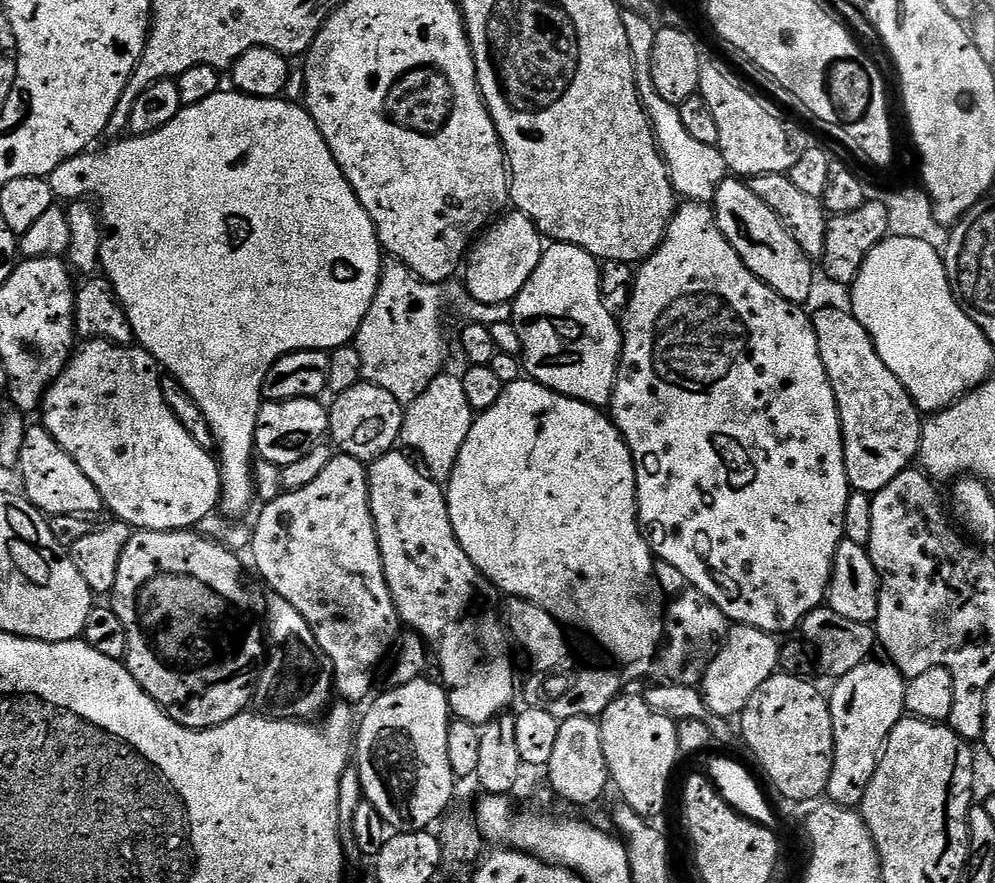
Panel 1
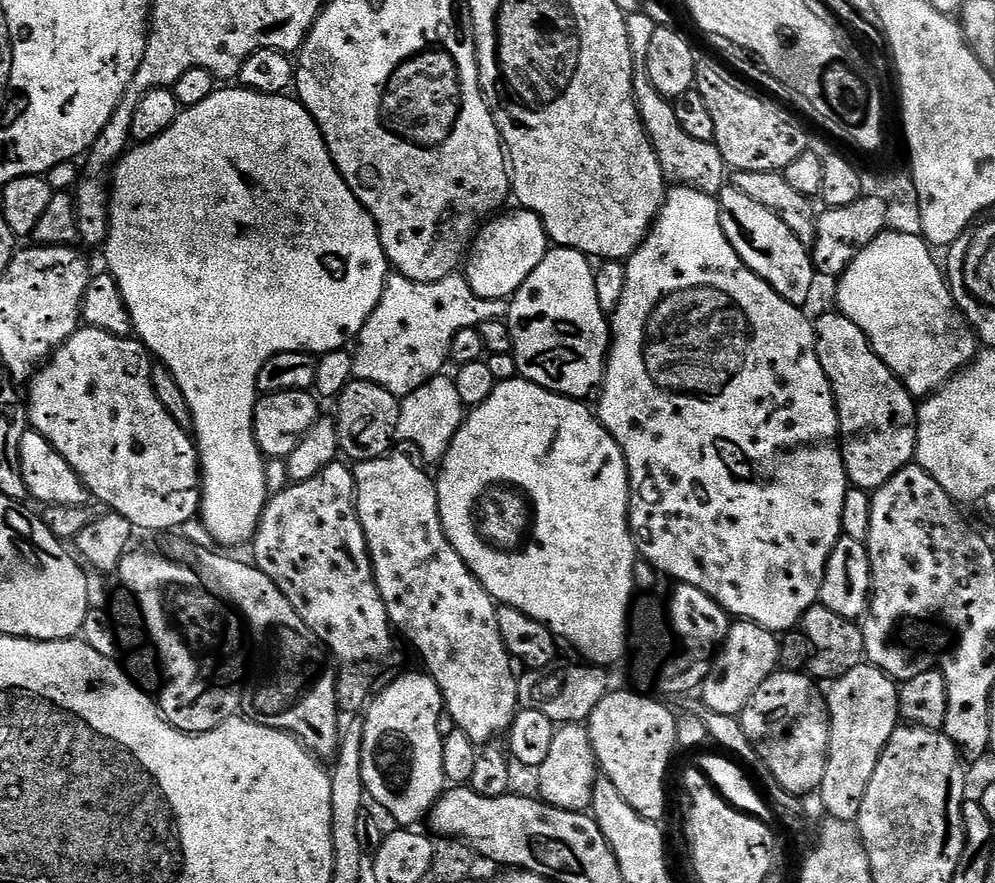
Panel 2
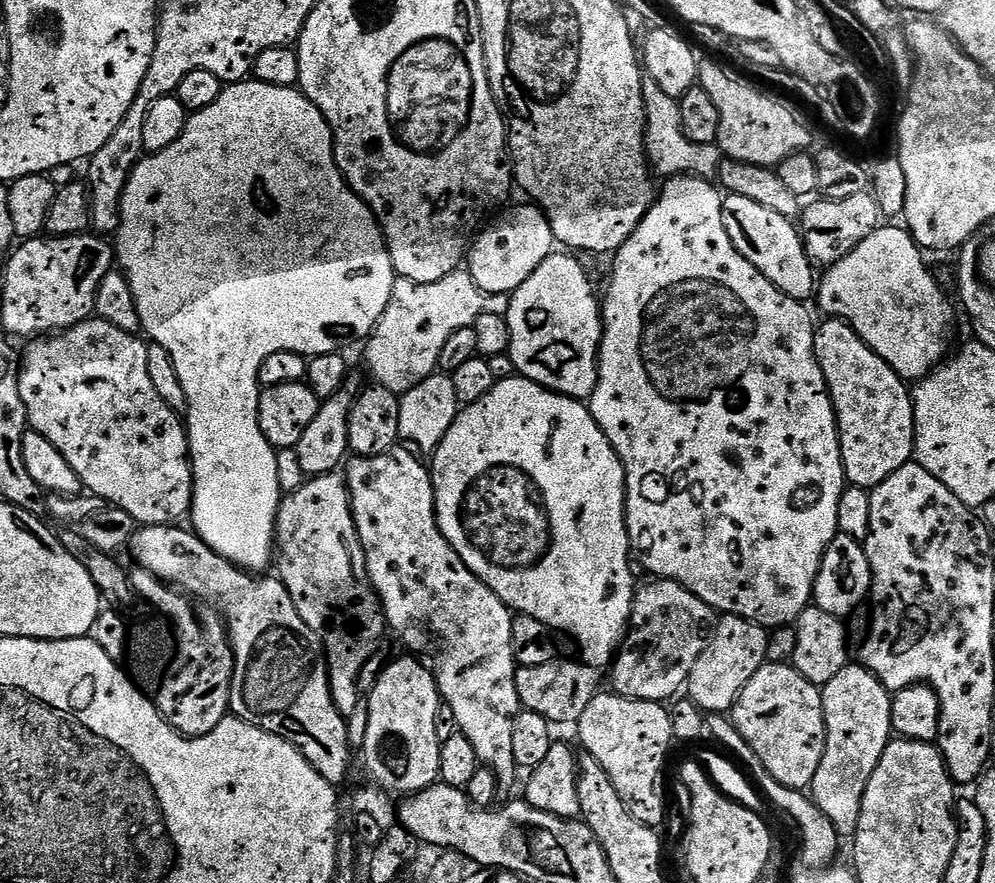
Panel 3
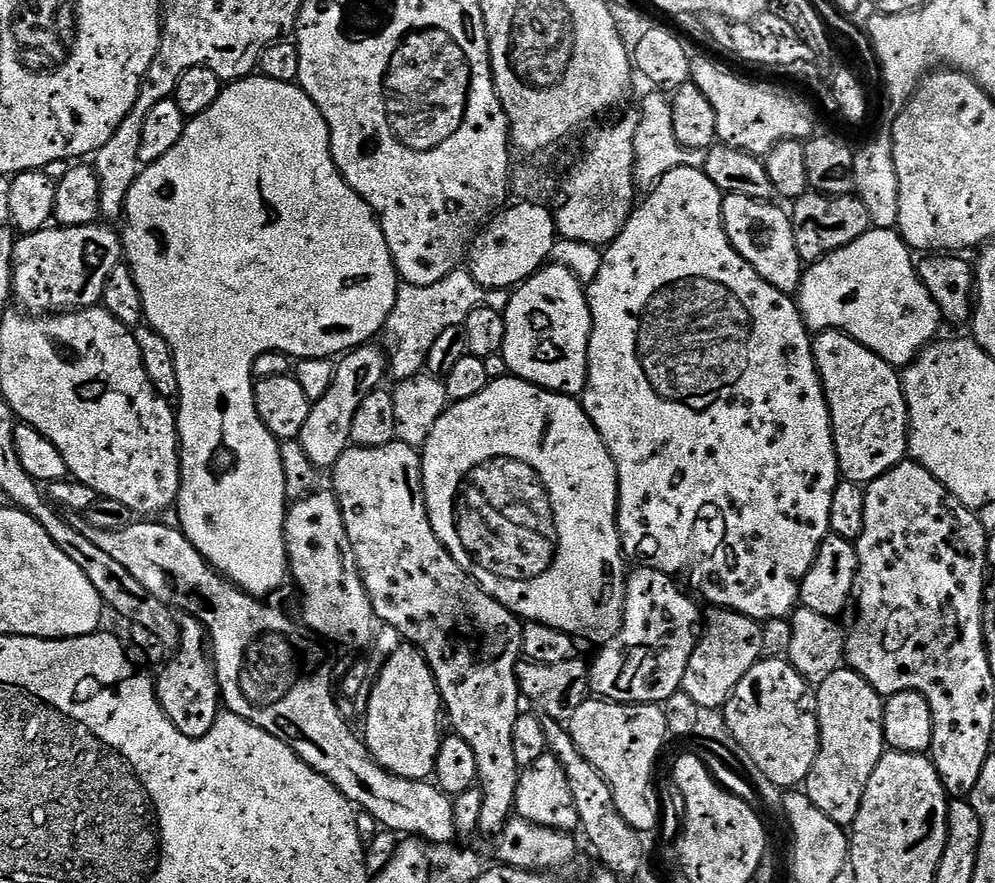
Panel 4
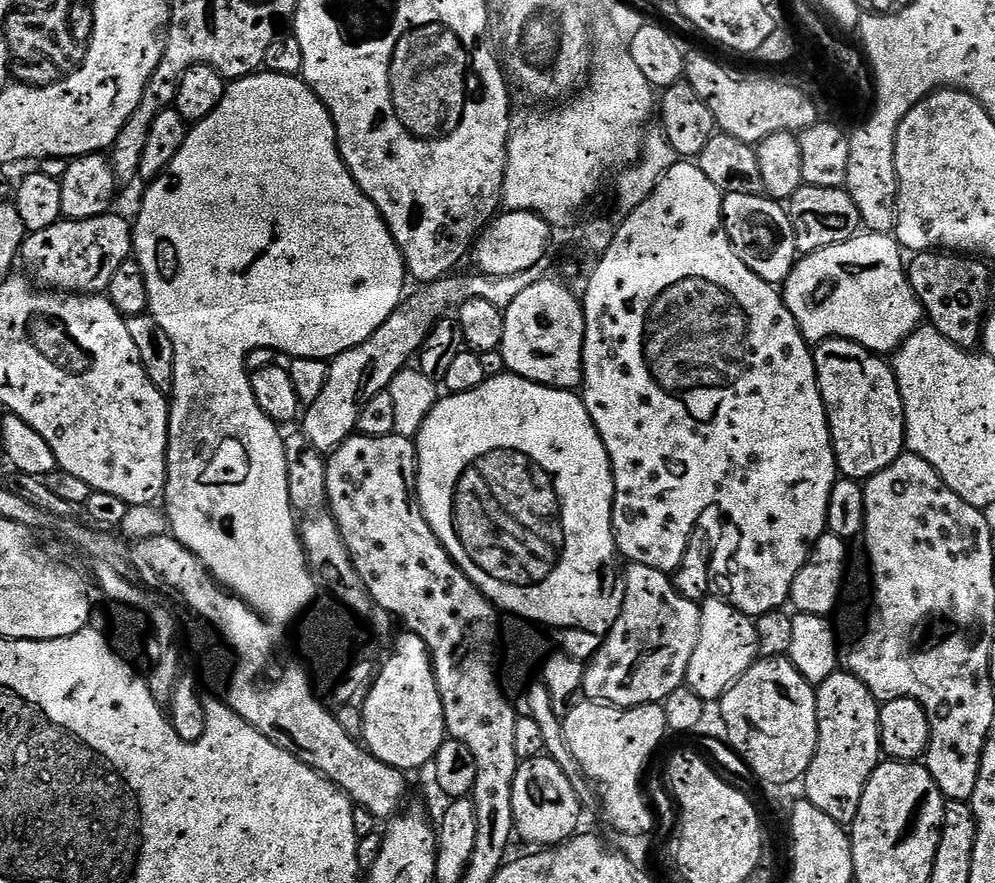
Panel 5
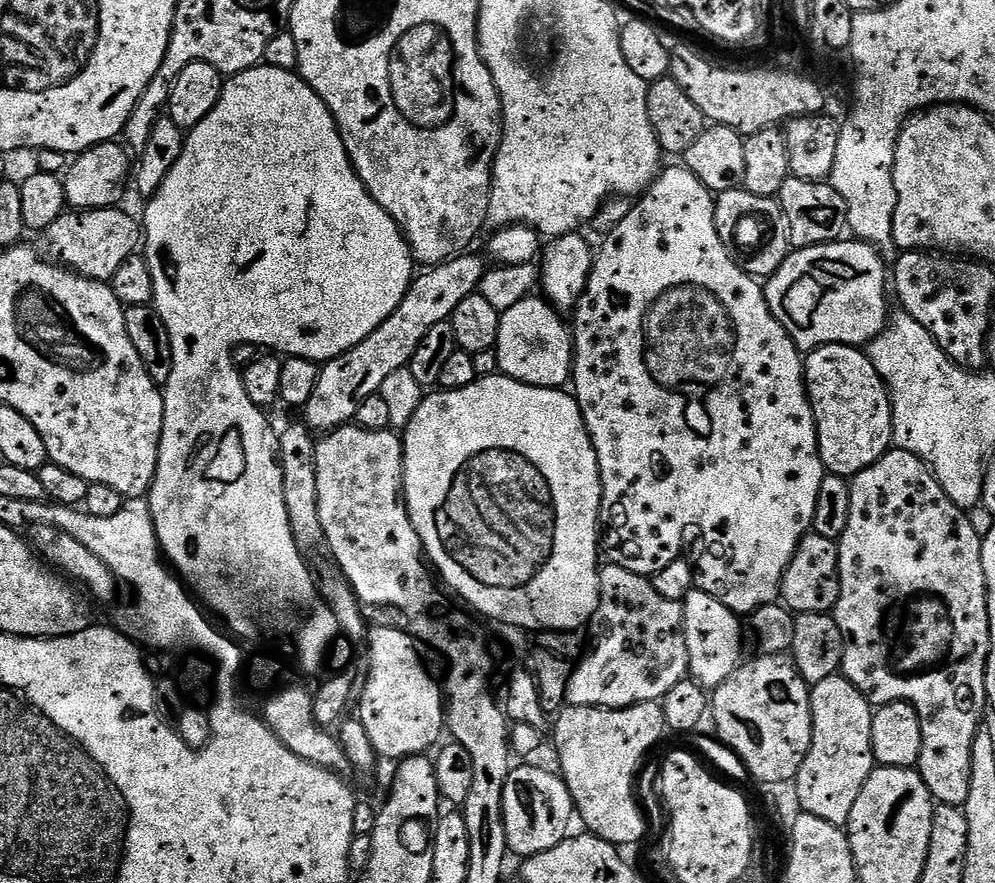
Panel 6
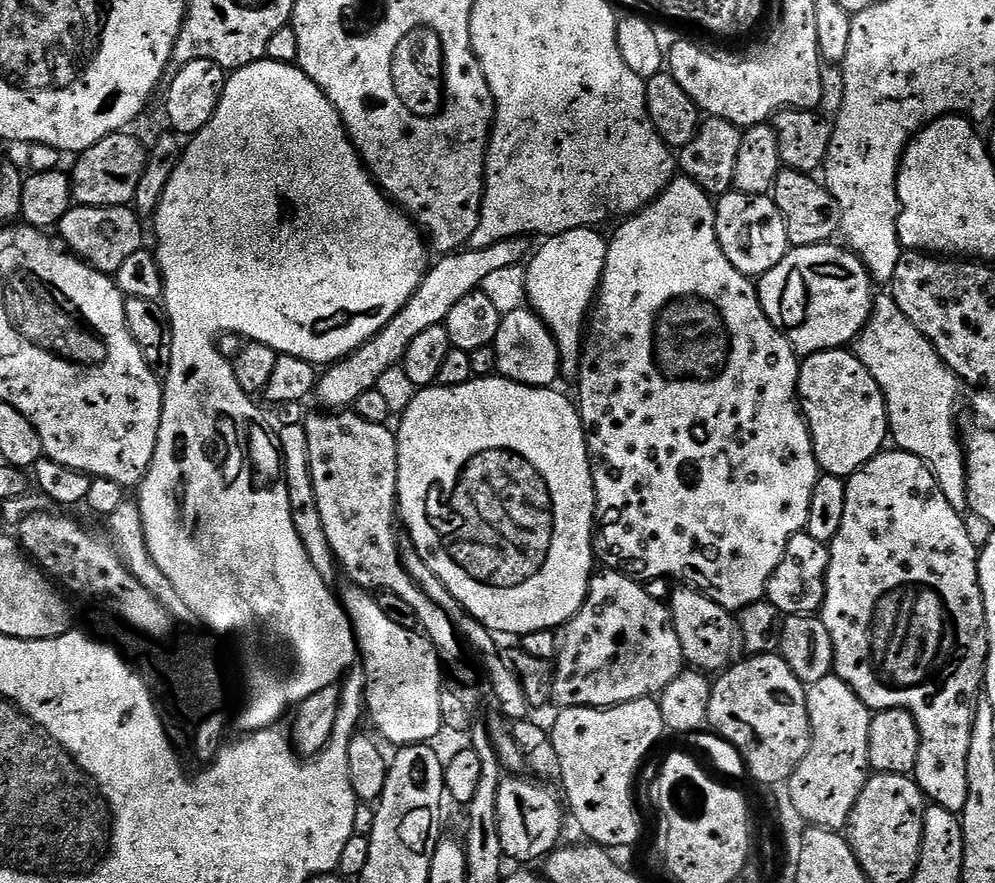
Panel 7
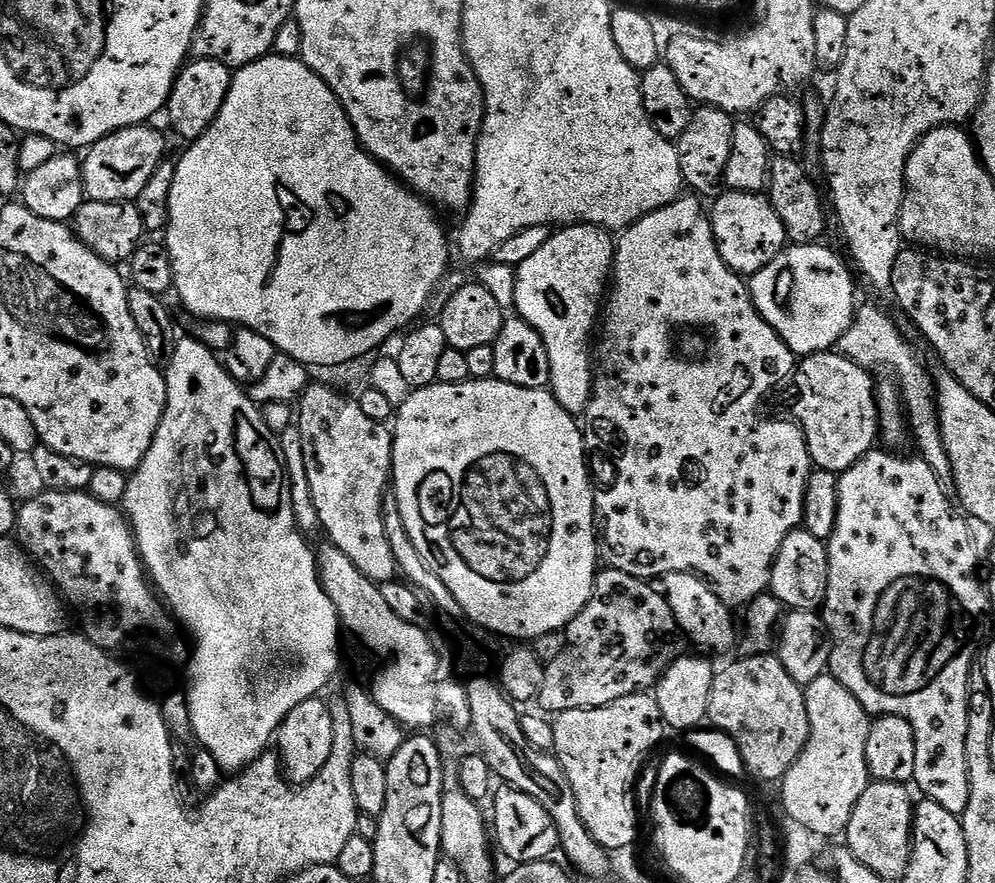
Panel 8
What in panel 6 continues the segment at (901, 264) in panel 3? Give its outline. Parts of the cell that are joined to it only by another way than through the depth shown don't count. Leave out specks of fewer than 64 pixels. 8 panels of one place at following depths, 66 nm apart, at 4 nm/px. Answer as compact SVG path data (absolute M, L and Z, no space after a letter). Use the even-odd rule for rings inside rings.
M841 238L835 240L832 244L819 244L818 246L810 246L809 248L797 248L789 251L788 256L782 262L782 266L778 266L778 270L772 276L767 277L766 283L763 285L764 296L768 300L773 314L779 318L788 329L788 333L792 335L792 341L795 342L801 353L807 354L813 352L814 349L820 348L824 344L851 344L853 346L864 346L873 340L879 332L882 331L885 324L890 319L890 311L888 312L888 300L884 297L884 260L871 244L865 244L862 240L855 238Z

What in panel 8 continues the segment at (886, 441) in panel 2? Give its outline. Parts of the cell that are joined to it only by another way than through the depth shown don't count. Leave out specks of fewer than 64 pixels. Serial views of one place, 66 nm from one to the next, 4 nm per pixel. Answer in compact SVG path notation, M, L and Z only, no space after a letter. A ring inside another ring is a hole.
M836 350L815 352L797 363L794 369L796 405L793 406L791 415L798 425L798 431L804 435L812 463L819 471L842 473L877 447L880 411L876 405L876 384L872 376L869 369L850 362L850 358L840 355Z

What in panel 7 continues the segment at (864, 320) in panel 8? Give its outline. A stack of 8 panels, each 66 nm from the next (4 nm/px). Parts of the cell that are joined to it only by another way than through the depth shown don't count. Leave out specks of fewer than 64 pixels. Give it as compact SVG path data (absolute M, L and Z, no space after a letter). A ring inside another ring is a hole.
M891 294L877 295L872 302L872 312L868 321L854 341L856 357L874 374L874 382L884 392L884 399L888 402L888 431L893 445L901 452L909 452L922 458L925 466L932 471L938 486L942 486L942 494L950 501L950 506L962 514L969 511L968 507L968 466L964 463L964 446L962 436L956 433L956 403L960 400L962 381L946 366L946 362L934 350L934 346L902 314L898 302Z

